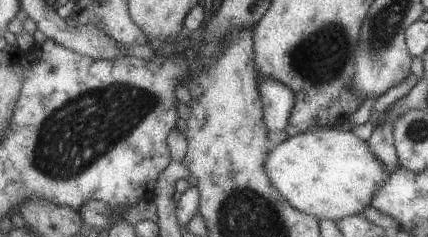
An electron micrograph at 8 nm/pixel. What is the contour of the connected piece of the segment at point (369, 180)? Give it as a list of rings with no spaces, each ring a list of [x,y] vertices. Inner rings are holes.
[[[326,127],[289,137],[284,143],[271,148],[265,168],[274,187],[293,208],[318,219],[332,221],[364,213],[364,210],[371,206],[377,189],[390,177],[390,172],[371,150],[368,141],[355,135],[352,130],[342,130],[339,127]]]

